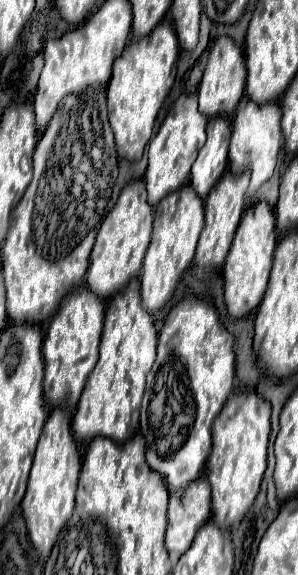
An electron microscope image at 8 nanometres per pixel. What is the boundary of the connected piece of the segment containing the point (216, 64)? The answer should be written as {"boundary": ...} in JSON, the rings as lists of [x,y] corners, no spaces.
{"boundary":[[[221,36],[211,52],[209,52],[209,62],[203,72],[203,80],[199,84],[199,112],[203,112],[207,118],[215,116],[233,116],[241,96],[245,90],[245,54],[243,50],[233,42],[229,36]]]}

